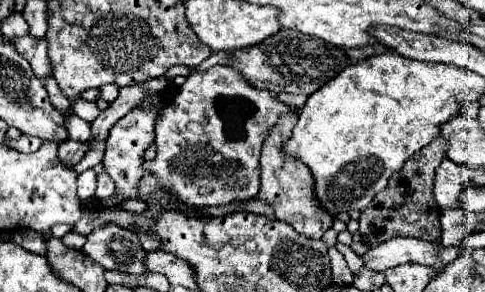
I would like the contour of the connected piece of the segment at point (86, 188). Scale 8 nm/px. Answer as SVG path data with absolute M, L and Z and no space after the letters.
M86 169L78 175L78 197L88 199L96 191L96 173L92 169Z

